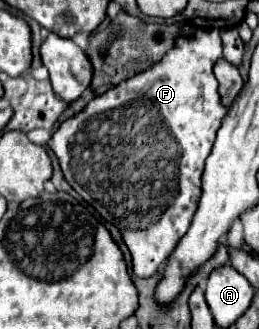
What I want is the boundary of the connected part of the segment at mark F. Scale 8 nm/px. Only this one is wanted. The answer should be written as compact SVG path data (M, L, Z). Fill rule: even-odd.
M196 29L192 39L178 37L174 51L168 51L160 63L94 97L78 115L64 121L48 141L48 147L62 163L64 179L102 219L120 229L138 277L152 277L164 265L182 235L190 229L194 211L198 209L204 161L212 151L216 131L226 115L212 71L220 57L222 39L218 31Z

